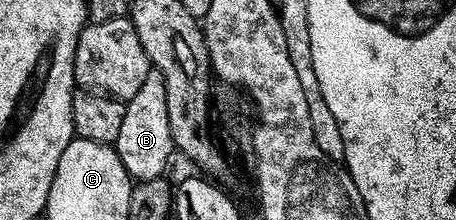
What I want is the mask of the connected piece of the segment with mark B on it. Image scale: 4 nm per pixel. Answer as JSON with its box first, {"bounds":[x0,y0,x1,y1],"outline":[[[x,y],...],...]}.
{"bounds":[112,70,176,180],"outline":[[[150,70],[148,77],[144,77],[144,85],[140,85],[140,90],[132,93],[125,104],[124,122],[112,146],[131,180],[161,179],[167,174],[165,171],[170,163],[170,154],[176,151],[172,125],[168,125],[168,93],[164,89],[164,77],[160,72]]]}

